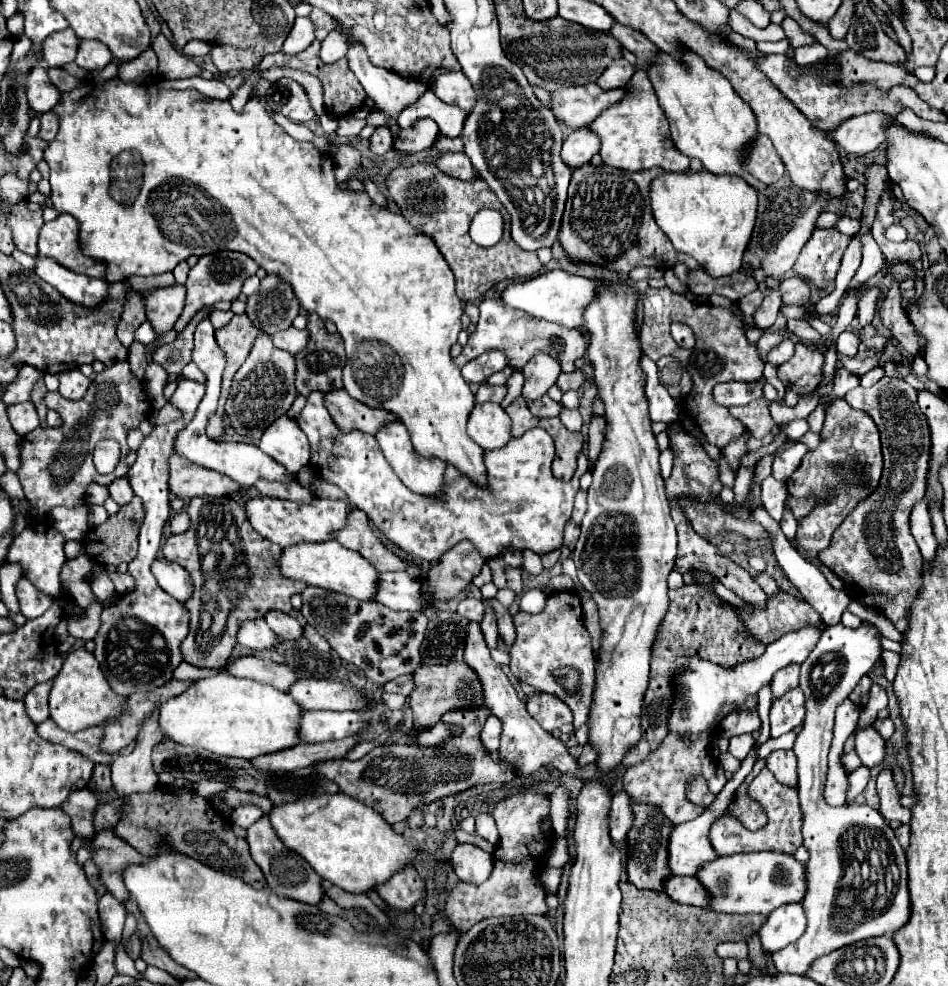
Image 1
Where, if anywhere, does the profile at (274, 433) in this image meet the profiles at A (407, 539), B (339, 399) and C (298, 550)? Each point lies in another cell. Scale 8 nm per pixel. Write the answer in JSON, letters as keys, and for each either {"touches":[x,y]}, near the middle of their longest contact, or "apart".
{"A":{"touches":[306,437]},"B":"apart","C":"apart"}

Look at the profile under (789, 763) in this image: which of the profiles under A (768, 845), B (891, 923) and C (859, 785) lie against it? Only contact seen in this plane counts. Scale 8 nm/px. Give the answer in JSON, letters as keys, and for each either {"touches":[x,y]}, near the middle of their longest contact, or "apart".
{"A":{"touches":[777,779]},"B":{"touches":[796,765]},"C":"apart"}

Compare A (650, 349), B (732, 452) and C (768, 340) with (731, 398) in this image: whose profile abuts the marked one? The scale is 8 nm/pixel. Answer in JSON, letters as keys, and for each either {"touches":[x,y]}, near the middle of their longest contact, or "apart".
{"A":{"touches":[729,381]},"B":"apart","C":"apart"}

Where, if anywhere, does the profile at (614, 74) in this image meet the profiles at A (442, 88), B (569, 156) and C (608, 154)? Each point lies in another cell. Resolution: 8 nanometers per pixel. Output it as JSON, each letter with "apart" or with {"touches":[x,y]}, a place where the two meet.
{"A":"apart","B":"apart","C":{"touches":[631,77]}}

